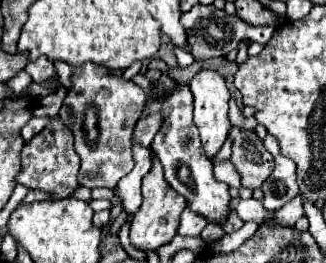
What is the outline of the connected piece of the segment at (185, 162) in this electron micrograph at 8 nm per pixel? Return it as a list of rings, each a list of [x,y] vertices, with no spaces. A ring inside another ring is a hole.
[[[150,81],[150,93],[144,103],[144,115],[160,113],[162,115],[162,129],[158,137],[154,137],[150,149],[156,155],[156,159],[164,167],[164,179],[180,193],[186,197],[188,205],[202,213],[208,221],[222,223],[230,211],[230,193],[228,185],[222,185],[220,181],[214,179],[212,173],[212,161],[206,157],[202,143],[200,143],[200,133],[198,127],[194,125],[194,97],[192,91],[186,83],[176,83],[176,87],[170,93],[156,95],[158,93],[158,81]]]

